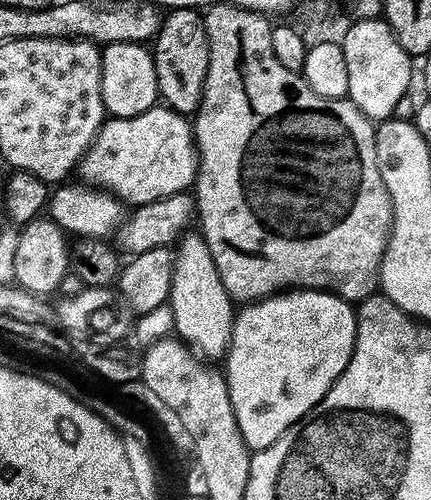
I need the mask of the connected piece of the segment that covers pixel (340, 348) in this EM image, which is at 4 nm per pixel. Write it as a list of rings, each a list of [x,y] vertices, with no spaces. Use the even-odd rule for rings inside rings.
[[[293,289],[241,306],[232,320],[232,336],[223,356],[222,374],[228,385],[234,417],[249,452],[266,449],[290,425],[300,421],[307,411],[338,381],[354,353],[356,312],[353,304],[326,291]]]

